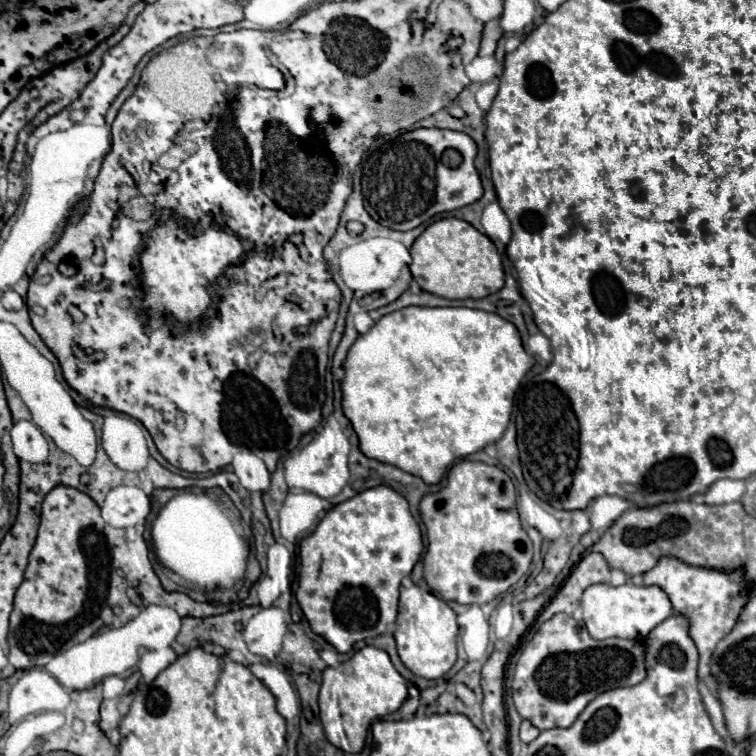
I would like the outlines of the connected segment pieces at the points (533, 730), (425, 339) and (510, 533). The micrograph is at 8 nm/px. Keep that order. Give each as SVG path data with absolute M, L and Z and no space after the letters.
M528 719L522 721L522 727L520 727L520 739L522 739L524 743L530 743L532 739L536 739L538 733L540 733L540 729L538 729L532 721L528 721Z
M404 307L400 311L384 315L380 321L374 323L374 327L368 333L360 335L360 339L356 339L356 343L348 349L348 357L344 363L346 379L342 383L342 407L344 407L344 415L350 419L360 439L360 449L364 455L368 455L370 459L400 467L406 473L418 475L426 483L440 483L440 479L444 477L444 473L450 469L450 465L456 459L476 453L484 449L486 445L496 443L500 439L500 435L504 433L510 421L516 389L532 365L534 365L534 357L528 355L526 349L522 347L516 327L510 321L498 317L496 313L486 313L486 311L468 309L468 307Z
M478 461L456 463L446 485L420 501L428 533L424 579L444 601L484 605L516 585L532 563L532 541L520 525L512 479L496 465Z

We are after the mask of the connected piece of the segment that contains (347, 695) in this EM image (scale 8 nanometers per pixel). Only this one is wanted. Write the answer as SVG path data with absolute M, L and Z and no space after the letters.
M370 645L362 647L354 653L350 661L338 668L327 667L323 671L318 703L319 717L324 725L326 739L345 753L360 753L370 725L376 719L382 719L398 711L407 697L407 681L396 671L388 653Z

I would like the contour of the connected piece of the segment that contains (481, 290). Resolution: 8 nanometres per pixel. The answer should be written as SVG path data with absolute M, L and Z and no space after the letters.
M462 219L434 221L410 247L412 277L418 285L444 299L482 299L504 287L504 269L494 243Z

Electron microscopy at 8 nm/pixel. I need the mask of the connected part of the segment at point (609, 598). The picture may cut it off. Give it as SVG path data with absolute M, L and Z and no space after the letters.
M592 585L584 591L582 597L584 609L584 623L588 633L594 639L608 639L612 635L630 637L630 639L644 639L656 625L672 615L672 603L668 595L654 585Z

